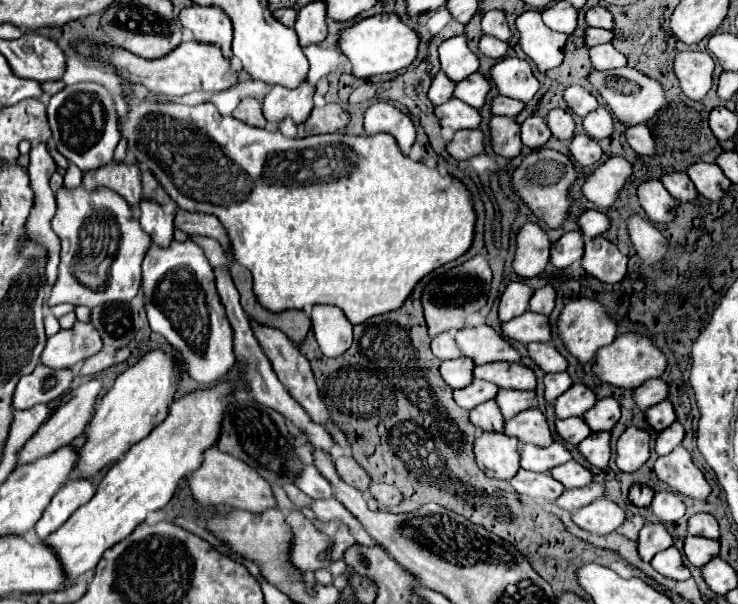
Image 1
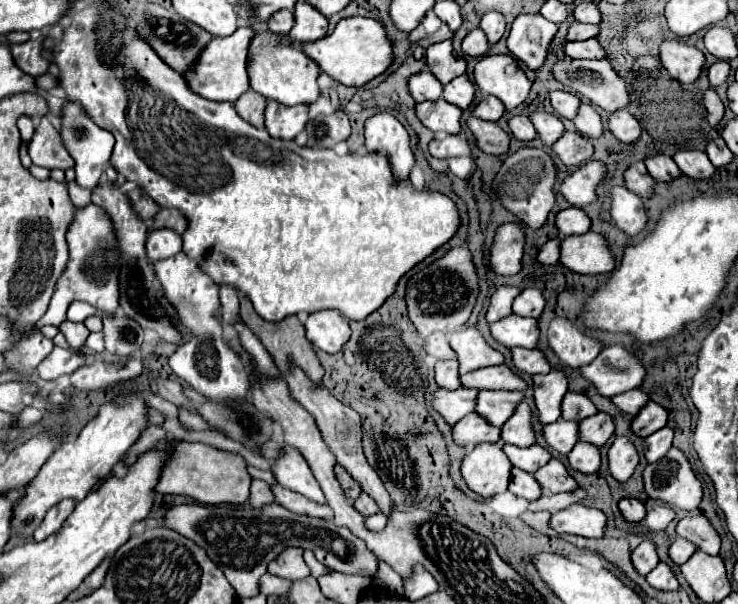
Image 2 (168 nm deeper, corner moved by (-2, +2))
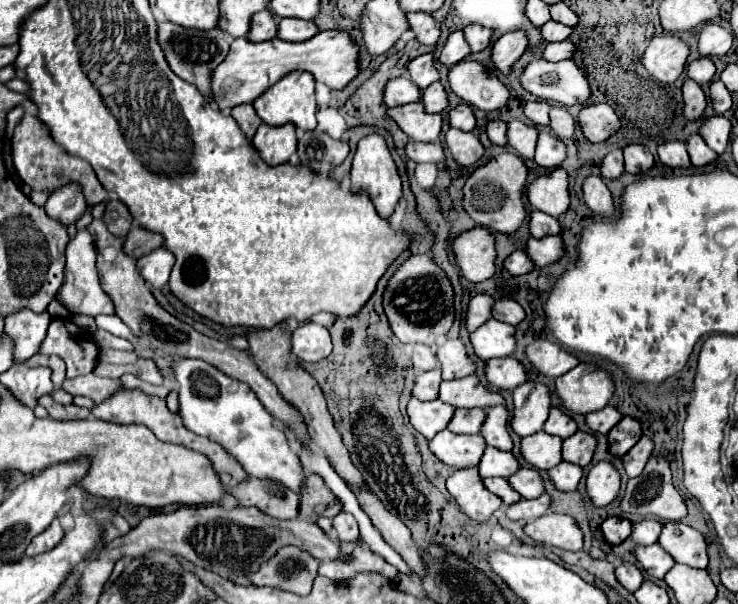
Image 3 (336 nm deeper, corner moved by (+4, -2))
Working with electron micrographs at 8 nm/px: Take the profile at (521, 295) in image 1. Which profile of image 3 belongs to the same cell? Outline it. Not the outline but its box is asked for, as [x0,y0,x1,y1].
[466,294,494,332]

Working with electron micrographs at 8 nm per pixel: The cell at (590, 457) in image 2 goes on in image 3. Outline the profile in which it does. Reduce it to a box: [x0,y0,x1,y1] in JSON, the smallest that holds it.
[548,462,582,492]

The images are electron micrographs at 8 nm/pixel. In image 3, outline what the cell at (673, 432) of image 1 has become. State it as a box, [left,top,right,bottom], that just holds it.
[622,436,654,478]

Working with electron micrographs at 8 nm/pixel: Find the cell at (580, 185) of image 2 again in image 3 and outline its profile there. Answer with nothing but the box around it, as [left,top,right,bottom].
[526,168,570,218]

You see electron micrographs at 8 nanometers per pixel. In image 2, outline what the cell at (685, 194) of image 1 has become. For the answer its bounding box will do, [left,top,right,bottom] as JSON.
[646,154,682,182]

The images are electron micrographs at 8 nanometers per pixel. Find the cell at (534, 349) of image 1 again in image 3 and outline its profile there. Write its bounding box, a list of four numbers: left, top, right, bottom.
[484,356,526,390]

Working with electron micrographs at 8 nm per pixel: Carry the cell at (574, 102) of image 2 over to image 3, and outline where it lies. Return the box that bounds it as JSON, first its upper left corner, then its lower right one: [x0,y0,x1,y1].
[524,102,552,126]

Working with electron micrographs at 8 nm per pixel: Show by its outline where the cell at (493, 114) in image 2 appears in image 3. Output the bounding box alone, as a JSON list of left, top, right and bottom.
[448,104,476,132]

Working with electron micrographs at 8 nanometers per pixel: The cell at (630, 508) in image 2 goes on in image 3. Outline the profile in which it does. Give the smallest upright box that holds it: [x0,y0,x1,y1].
[600,518,632,546]

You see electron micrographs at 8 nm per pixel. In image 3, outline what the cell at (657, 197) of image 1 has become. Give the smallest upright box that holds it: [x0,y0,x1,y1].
[600,150,624,178]

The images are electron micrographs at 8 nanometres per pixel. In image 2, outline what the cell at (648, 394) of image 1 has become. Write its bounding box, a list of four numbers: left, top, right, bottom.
[612,388,650,416]

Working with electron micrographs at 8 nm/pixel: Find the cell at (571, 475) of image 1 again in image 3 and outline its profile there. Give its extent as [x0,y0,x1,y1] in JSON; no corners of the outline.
[508,468,544,500]

